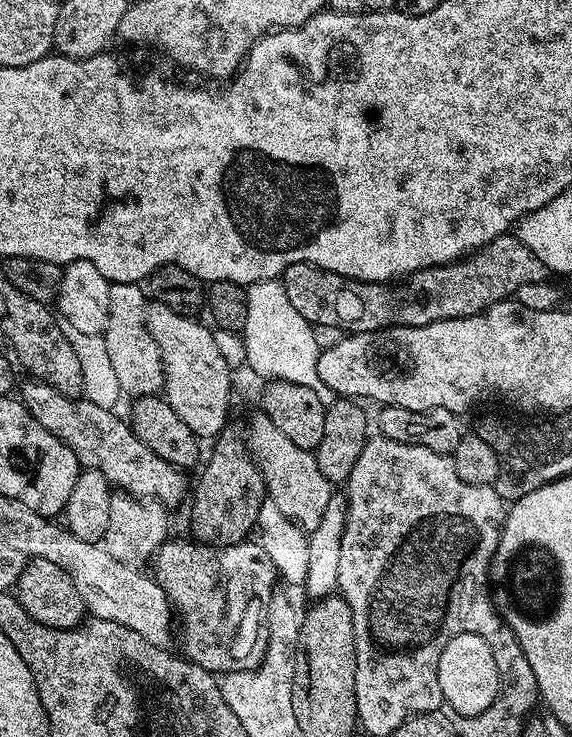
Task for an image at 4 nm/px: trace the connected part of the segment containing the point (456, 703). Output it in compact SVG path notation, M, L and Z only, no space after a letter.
M469 632L450 638L439 655L438 686L445 705L452 708L457 717L463 719L483 713L499 694L498 669L489 643L481 635Z

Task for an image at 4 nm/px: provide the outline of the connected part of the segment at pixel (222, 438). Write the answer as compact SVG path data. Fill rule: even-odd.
M229 426L215 437L213 444L216 445L209 456L207 453L206 463L199 469L200 477L194 480L196 497L192 500L192 532L197 541L208 546L245 543L257 527L259 511L266 499L264 475L252 459L245 437L241 433L239 436L234 428Z

